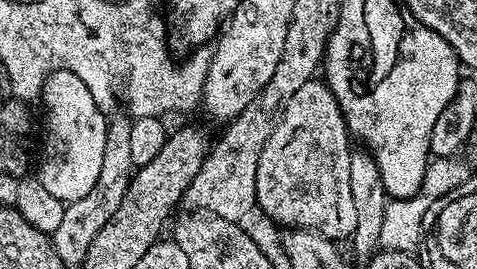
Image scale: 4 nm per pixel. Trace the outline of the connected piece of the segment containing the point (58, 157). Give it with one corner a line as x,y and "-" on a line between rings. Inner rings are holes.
54,70
42,83
43,106
47,109
47,139
43,142
43,155
39,158
37,177
45,189
65,204
89,196
97,176
101,173
101,160
105,156
105,136
108,115
93,100
93,92
85,88
85,80
68,70

